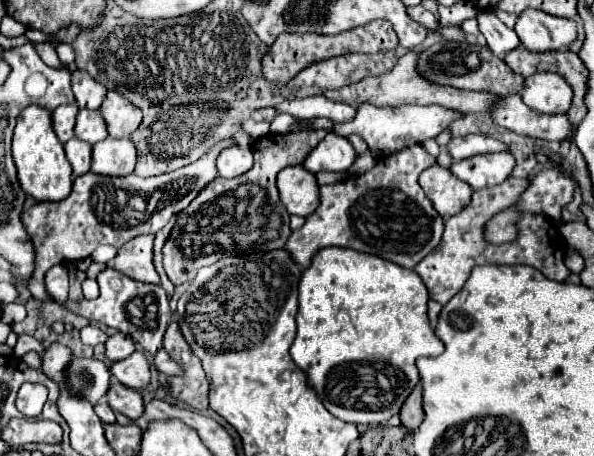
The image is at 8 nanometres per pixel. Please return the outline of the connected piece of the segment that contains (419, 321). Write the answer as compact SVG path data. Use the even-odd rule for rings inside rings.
M322 248L310 268L304 270L300 284L298 284L298 302L300 310L296 316L298 322L298 334L290 348L292 360L298 364L300 370L308 374L310 386L318 392L318 398L326 406L328 412L332 412L336 418L344 422L352 422L356 426L378 426L386 424L394 414L400 412L402 404L414 390L414 386L420 382L420 374L416 368L416 360L420 356L440 356L444 352L442 340L434 334L428 320L428 290L422 282L422 278L408 268L402 268L390 260L362 254L350 248ZM352 362L386 362L384 372L376 372L374 364L374 378L362 378L368 376L368 370L364 372L364 366L346 366L348 380L352 382L352 388L356 388L362 394L342 394L344 390L338 386L338 368ZM382 376L386 376L386 382L382 384Z

